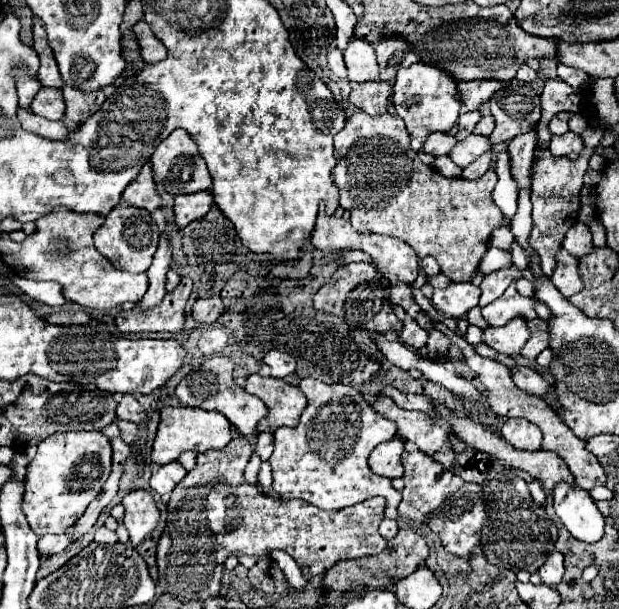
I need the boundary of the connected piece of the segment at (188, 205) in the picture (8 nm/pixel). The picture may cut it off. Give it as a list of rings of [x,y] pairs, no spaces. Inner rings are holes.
[[[200,190],[194,194],[180,194],[174,198],[174,212],[178,228],[184,228],[192,220],[202,218],[212,206],[212,194],[208,190]]]

